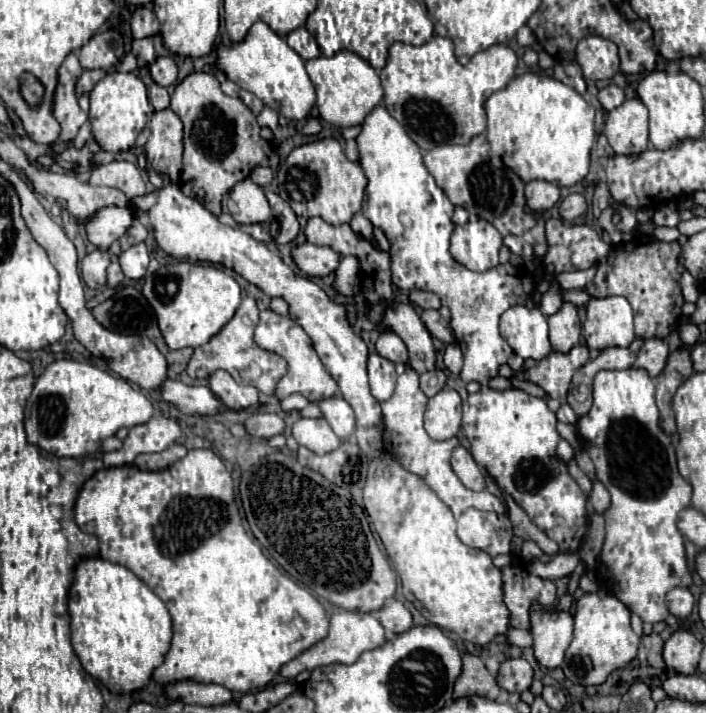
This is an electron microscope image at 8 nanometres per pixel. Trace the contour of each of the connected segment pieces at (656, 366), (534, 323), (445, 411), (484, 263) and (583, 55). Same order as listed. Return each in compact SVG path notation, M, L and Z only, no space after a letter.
M646 339L642 349L638 351L634 367L642 367L650 373L650 377L656 377L664 369L666 359L668 359L668 343L664 339Z
M514 305L500 317L500 335L508 341L512 351L522 359L542 359L552 351L552 345L548 341L548 323L546 317L540 313L538 307L530 309L524 305Z
M442 389L428 401L424 413L424 427L432 439L444 441L452 439L458 433L460 419L462 419L460 395L452 389Z
M484 219L456 225L450 239L452 257L472 271L488 271L496 267L500 247L502 235Z
M598 35L584 37L578 43L576 61L580 63L584 77L592 81L612 79L620 71L618 47L610 39Z

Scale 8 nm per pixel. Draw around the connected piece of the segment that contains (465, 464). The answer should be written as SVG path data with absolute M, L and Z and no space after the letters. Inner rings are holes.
M464 447L454 449L454 453L452 453L452 469L468 489L482 491L486 487L484 475L482 475L480 467L474 463L468 449L464 449Z

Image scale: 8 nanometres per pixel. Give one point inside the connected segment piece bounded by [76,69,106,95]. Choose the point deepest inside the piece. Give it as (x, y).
(89, 78)

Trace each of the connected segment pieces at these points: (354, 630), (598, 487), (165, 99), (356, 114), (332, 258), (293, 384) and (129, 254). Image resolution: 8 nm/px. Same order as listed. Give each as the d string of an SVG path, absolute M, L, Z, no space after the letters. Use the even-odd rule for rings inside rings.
M340 611L340 613L334 613L330 617L330 633L326 639L322 639L320 643L316 643L314 647L310 647L308 651L304 651L302 655L298 655L296 659L292 659L290 663L286 663L282 669L280 669L280 675L286 677L286 679L294 679L300 671L308 669L316 669L316 667L322 667L322 665L332 665L332 663L344 663L344 665L350 665L354 661L358 661L358 657L364 653L364 651L370 651L370 649L376 649L378 645L384 645L386 643L386 633L382 629L382 623L372 615L372 613L350 613L350 611Z
M594 481L594 487L592 487L592 495L590 495L590 501L586 505L588 513L604 513L606 509L610 507L610 493L606 491L606 487L600 483L600 481Z
M152 83L150 87L148 87L148 99L150 99L150 103L154 105L154 109L166 109L168 105L170 105L170 95L168 95L168 91L164 89L164 87L160 87L160 85L156 85L156 83Z
M340 51L334 57L318 57L306 61L306 71L316 87L316 105L322 119L336 127L354 127L362 125L366 115L382 101L384 89L378 73L370 67L368 61L362 61L352 51Z
M302 243L292 249L292 259L302 269L302 273L310 277L324 277L336 271L340 263L340 255L330 247L320 247L314 243Z
M264 309L260 313L260 323L256 327L254 333L254 341L266 349L266 351L274 351L280 357L284 357L288 361L288 373L280 379L278 387L276 387L276 397L278 399L286 399L292 393L300 393L304 395L308 401L322 401L328 399L332 395L338 393L338 385L336 381L330 377L330 373L324 369L322 361L318 359L314 347L312 347L312 339L306 335L306 331L292 321L290 317L282 317L278 313L274 313L272 309Z
M138 243L126 251L120 253L120 261L122 261L122 271L128 279L142 279L146 275L148 263L150 263L150 255L144 243Z

